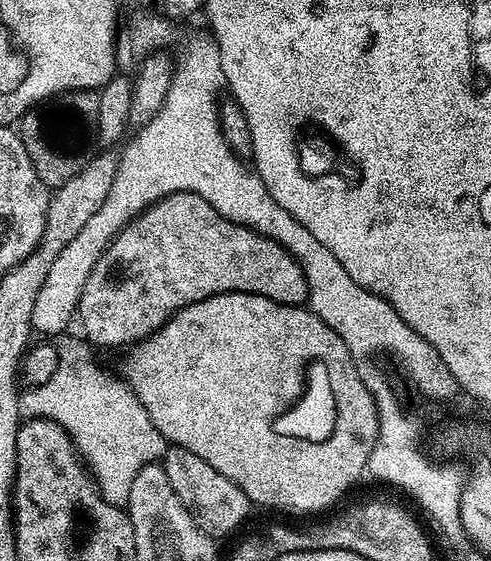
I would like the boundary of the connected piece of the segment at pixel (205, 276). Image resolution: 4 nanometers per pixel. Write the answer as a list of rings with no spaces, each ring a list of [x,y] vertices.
[[[174,192],[152,207],[145,208],[110,241],[106,253],[96,262],[84,286],[77,319],[80,324],[82,320],[81,331],[90,344],[99,349],[125,349],[151,336],[184,306],[192,306],[204,298],[225,292],[251,292],[272,298],[278,304],[302,306],[308,300],[308,282],[304,278],[304,270],[296,258],[284,250],[284,246],[251,228],[233,224],[196,194]]]

